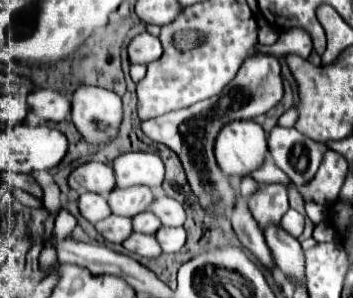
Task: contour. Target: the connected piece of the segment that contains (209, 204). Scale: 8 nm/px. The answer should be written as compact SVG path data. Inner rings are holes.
M258 53L258 55L248 57L242 63L240 71L224 87L222 95L204 99L182 111L174 111L174 113L168 113L162 117L142 121L142 131L146 137L170 147L180 157L184 171L188 175L188 183L190 183L192 191L196 193L196 197L200 199L200 205L208 213L230 215L236 195L234 195L234 189L230 187L226 175L216 165L216 159L212 153L214 139L216 139L218 131L222 129L222 123L226 125L228 121L234 121L234 119L254 119L262 113L268 113L272 107L276 107L280 103L282 95L284 95L284 87L282 87L278 57L268 55L268 53Z

